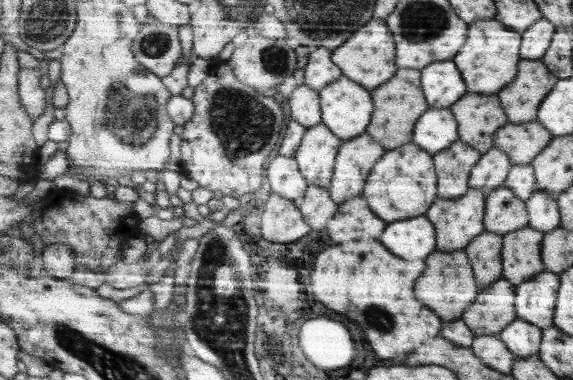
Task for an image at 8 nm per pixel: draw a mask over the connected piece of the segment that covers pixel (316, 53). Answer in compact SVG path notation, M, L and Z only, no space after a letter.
M322 47L311 51L303 69L304 85L312 90L320 91L343 76L343 71L331 60L331 50Z

